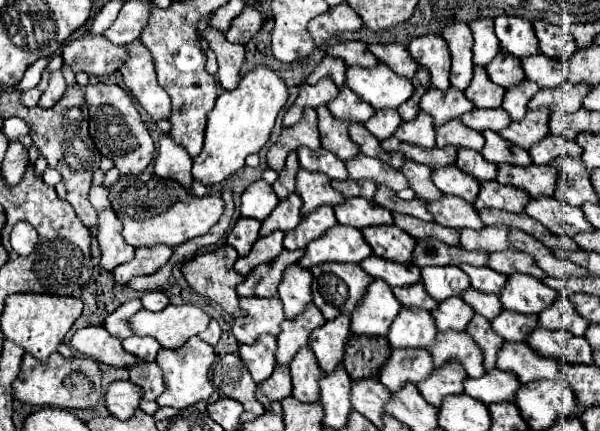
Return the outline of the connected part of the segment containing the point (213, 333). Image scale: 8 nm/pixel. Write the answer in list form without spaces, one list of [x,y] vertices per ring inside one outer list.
[[[212,319],[212,321],[208,323],[208,329],[200,333],[200,339],[204,339],[204,341],[210,343],[210,345],[216,345],[216,343],[218,343],[218,339],[220,339],[220,325],[216,323],[216,319]]]

